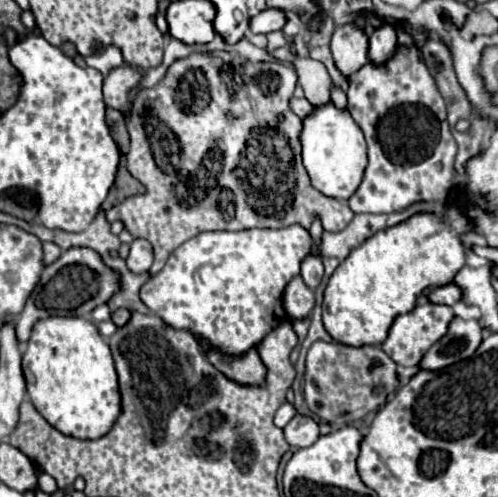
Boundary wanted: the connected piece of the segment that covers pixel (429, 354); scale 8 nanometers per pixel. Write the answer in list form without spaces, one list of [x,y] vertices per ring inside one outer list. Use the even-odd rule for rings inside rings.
[[[454,317],[450,321],[448,333],[426,351],[422,357],[422,363],[418,363],[418,369],[426,371],[438,371],[448,365],[452,365],[458,359],[468,359],[482,341],[482,327],[478,321]]]

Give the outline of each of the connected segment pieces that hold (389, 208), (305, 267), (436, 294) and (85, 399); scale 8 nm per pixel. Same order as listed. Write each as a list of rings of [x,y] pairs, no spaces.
[[[398,45],[396,53],[384,65],[374,65],[368,61],[348,77],[348,83],[348,111],[368,143],[368,165],[358,191],[354,191],[354,195],[348,199],[348,207],[354,213],[394,213],[404,211],[418,201],[436,201],[440,207],[452,203],[452,187],[456,191],[464,191],[464,183],[458,179],[458,173],[452,165],[458,145],[450,133],[446,101],[440,95],[432,73],[428,71],[422,51],[416,45]]]
[[[310,253],[302,259],[302,267],[300,267],[300,275],[304,279],[304,283],[310,289],[316,289],[316,285],[320,283],[322,275],[324,275],[324,265],[322,265],[322,257],[318,257],[316,253]]]
[[[448,283],[446,287],[436,287],[432,289],[426,299],[432,303],[442,303],[442,305],[454,305],[462,297],[462,289],[458,289],[454,283]]]
[[[82,317],[40,319],[22,355],[28,395],[36,411],[60,433],[76,439],[106,435],[120,415],[118,375],[110,347],[98,329]]]

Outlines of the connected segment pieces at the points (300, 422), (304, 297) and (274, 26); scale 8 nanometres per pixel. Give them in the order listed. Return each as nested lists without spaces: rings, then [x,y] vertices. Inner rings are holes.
[[[294,415],[284,427],[284,435],[292,447],[310,447],[320,437],[318,423],[306,415]]]
[[[290,287],[284,293],[284,309],[292,319],[304,319],[314,307],[314,291],[308,287]]]
[[[280,9],[260,11],[258,15],[250,17],[250,31],[252,33],[272,33],[272,31],[280,31],[284,23],[286,23],[286,13]]]

